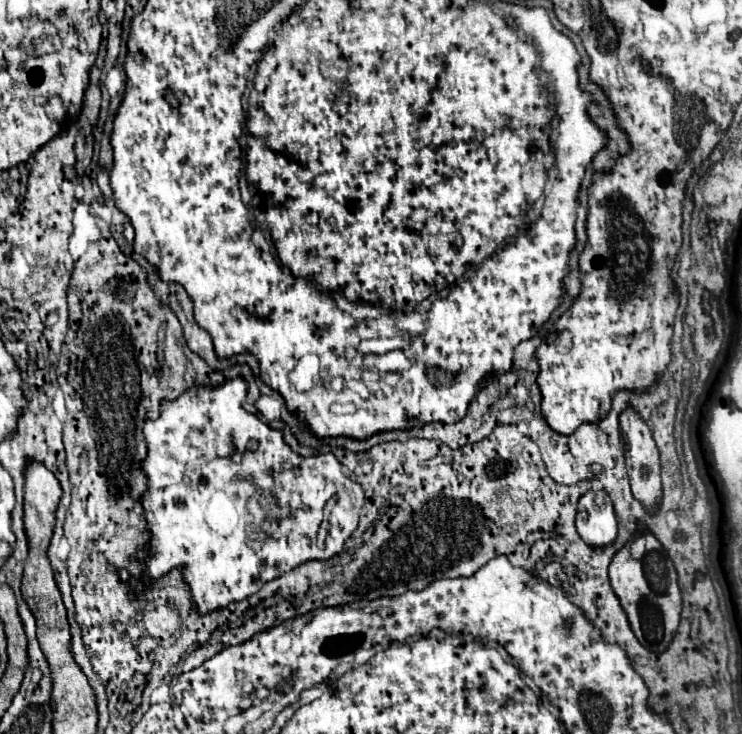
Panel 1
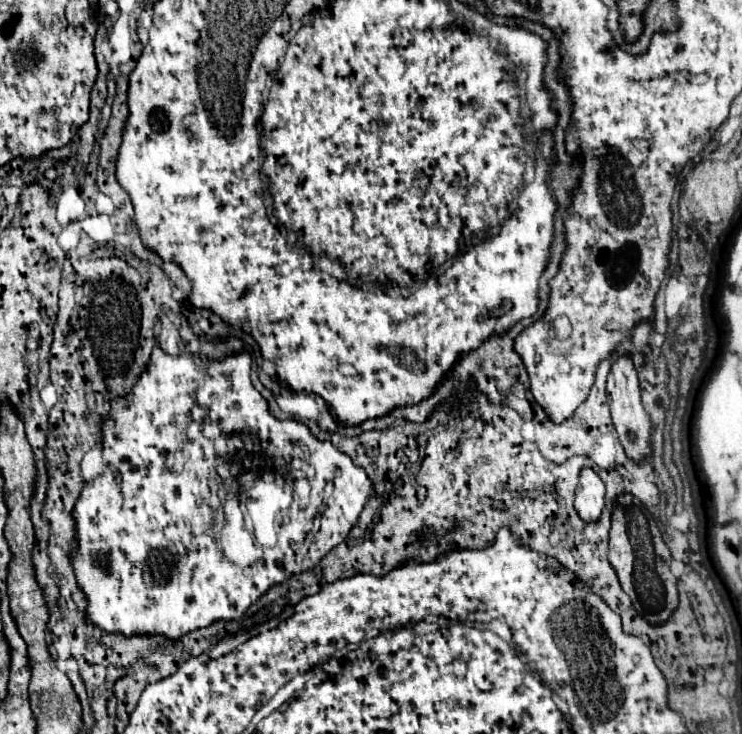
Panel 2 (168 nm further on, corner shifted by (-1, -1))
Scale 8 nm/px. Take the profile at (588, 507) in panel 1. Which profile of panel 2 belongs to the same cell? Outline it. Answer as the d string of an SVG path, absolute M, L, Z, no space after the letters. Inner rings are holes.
M583 467L579 473L579 483L575 489L575 509L583 521L597 521L601 511L603 511L603 501L605 497L605 485L599 479L599 475Z

